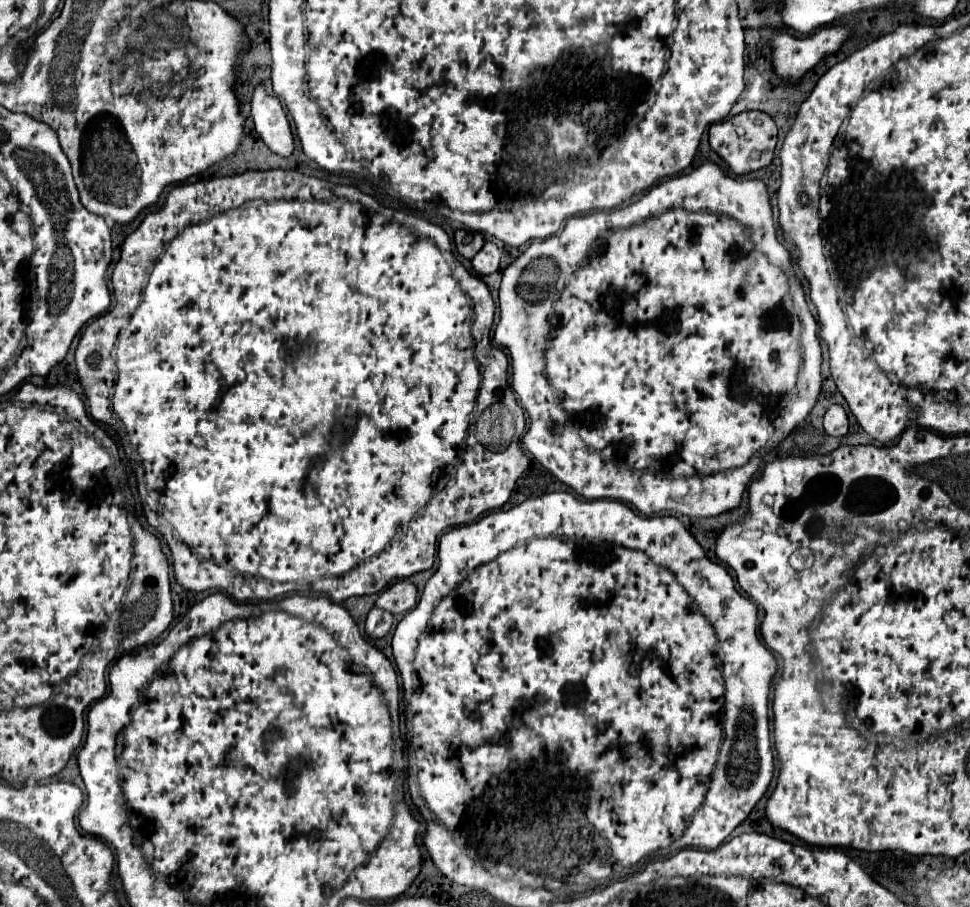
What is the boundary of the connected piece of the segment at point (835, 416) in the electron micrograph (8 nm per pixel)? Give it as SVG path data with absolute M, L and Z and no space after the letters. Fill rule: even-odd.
M834 404L824 414L824 430L830 436L844 436L848 432L848 415L842 406Z

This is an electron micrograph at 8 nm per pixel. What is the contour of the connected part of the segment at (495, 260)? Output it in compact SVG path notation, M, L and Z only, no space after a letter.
M486 242L482 246L482 250L472 258L472 268L476 270L476 274L480 276L486 276L486 274L492 274L498 270L498 264L500 264L500 250L494 242Z

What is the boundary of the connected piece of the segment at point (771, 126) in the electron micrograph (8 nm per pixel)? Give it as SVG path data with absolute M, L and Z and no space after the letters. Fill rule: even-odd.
M742 112L734 118L712 124L708 136L710 136L712 150L726 162L730 172L736 176L744 176L748 172L756 172L772 162L778 128L776 128L774 120L764 112ZM740 128L742 128L742 134L738 134Z

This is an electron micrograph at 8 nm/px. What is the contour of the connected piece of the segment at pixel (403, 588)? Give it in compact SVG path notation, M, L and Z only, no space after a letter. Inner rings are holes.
M398 580L380 594L376 606L386 608L392 614L402 614L402 612L410 612L416 606L416 598L418 598L416 584L410 580Z

